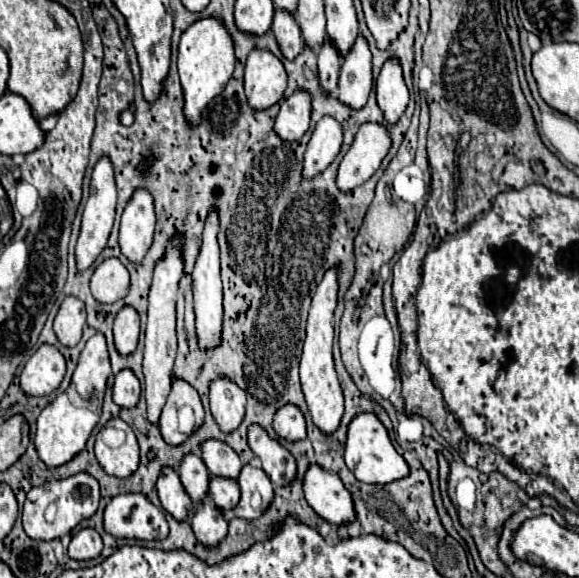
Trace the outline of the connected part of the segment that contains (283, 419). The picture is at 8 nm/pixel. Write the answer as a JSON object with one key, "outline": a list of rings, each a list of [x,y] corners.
{"outline":[[[292,403],[280,407],[274,415],[274,431],[288,441],[304,439],[306,437],[306,421],[304,421],[302,411]]]}

